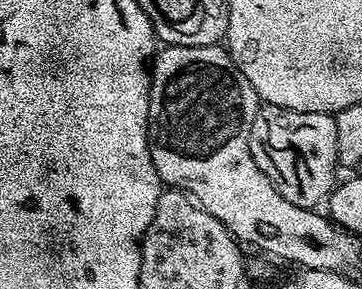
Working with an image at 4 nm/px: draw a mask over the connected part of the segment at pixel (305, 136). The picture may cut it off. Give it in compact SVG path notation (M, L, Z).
M260 104L253 119L249 147L257 167L297 207L322 206L337 184L337 127L329 113L302 113L276 105Z

